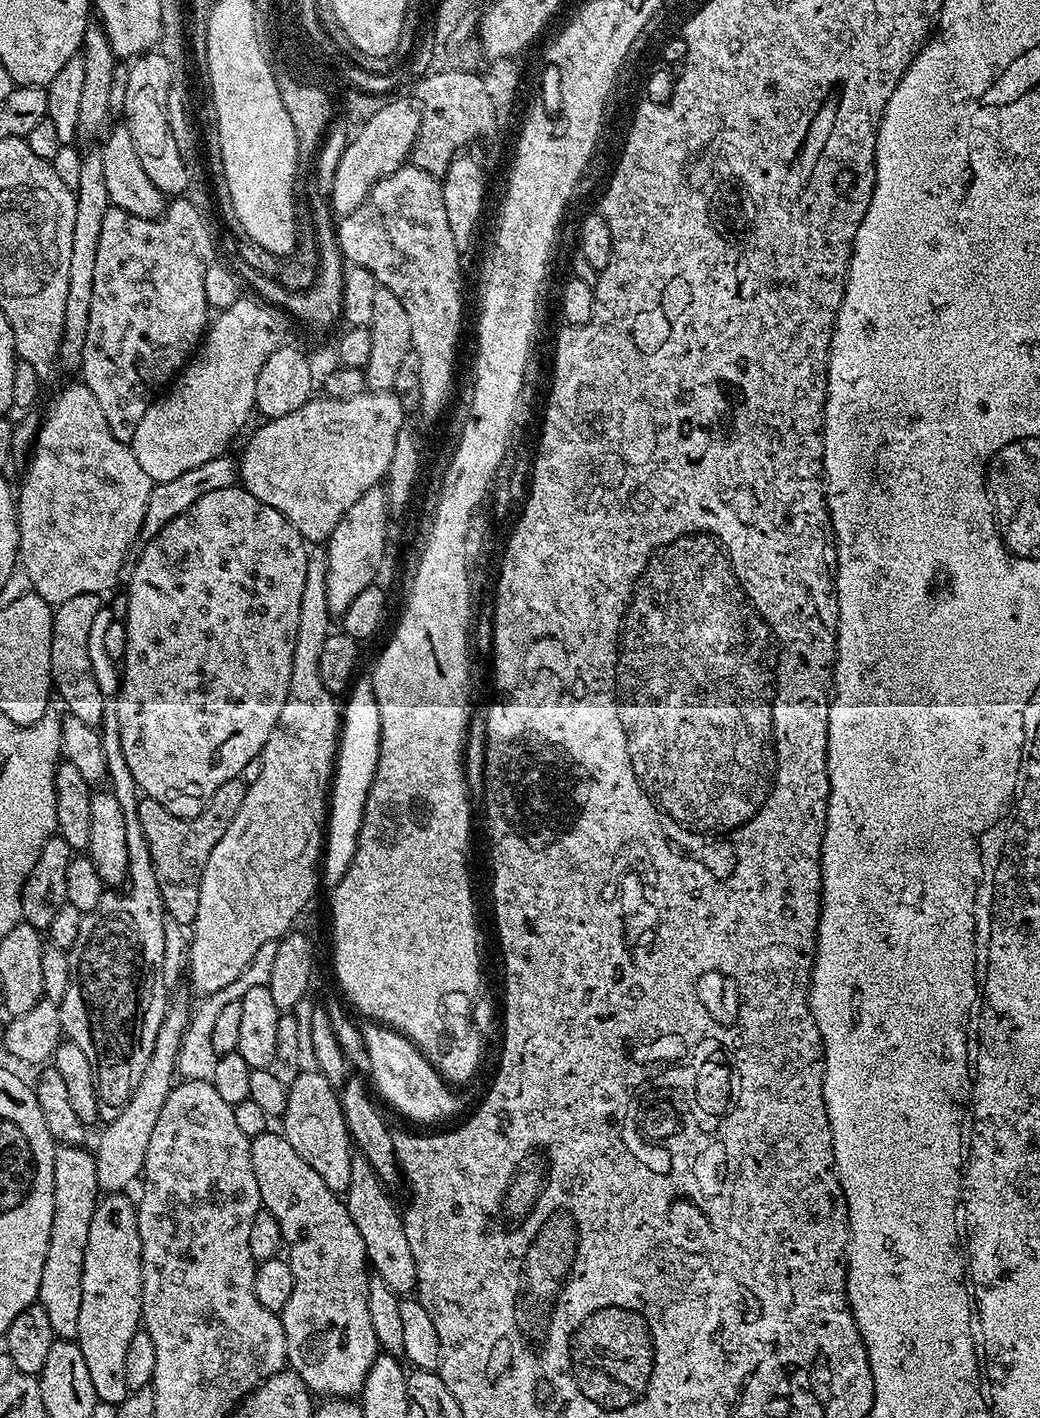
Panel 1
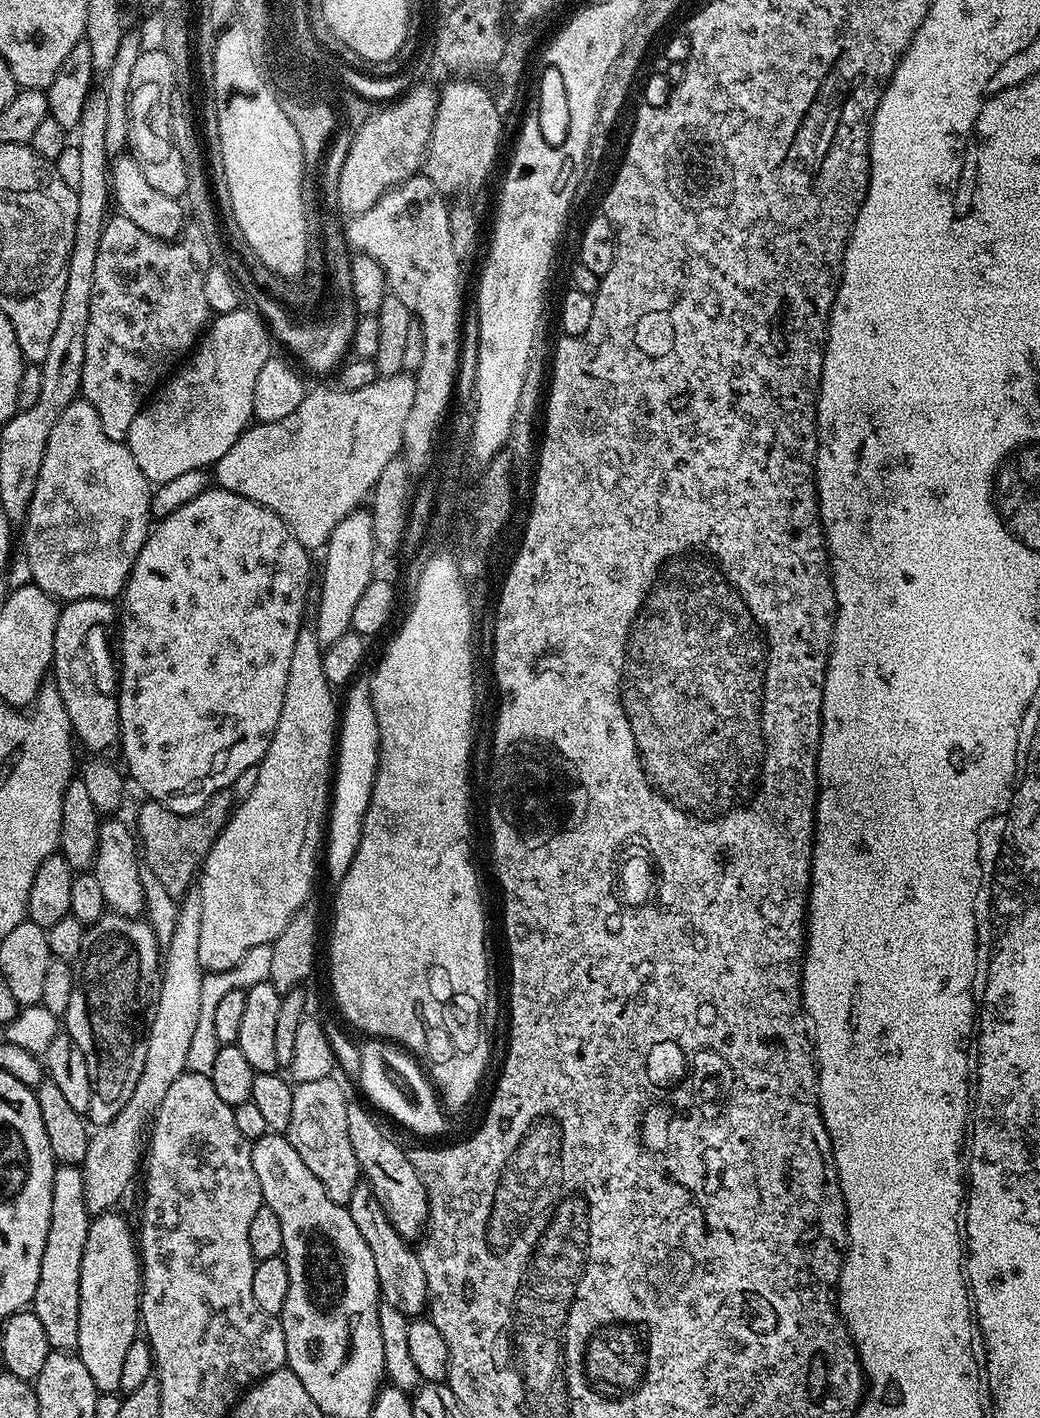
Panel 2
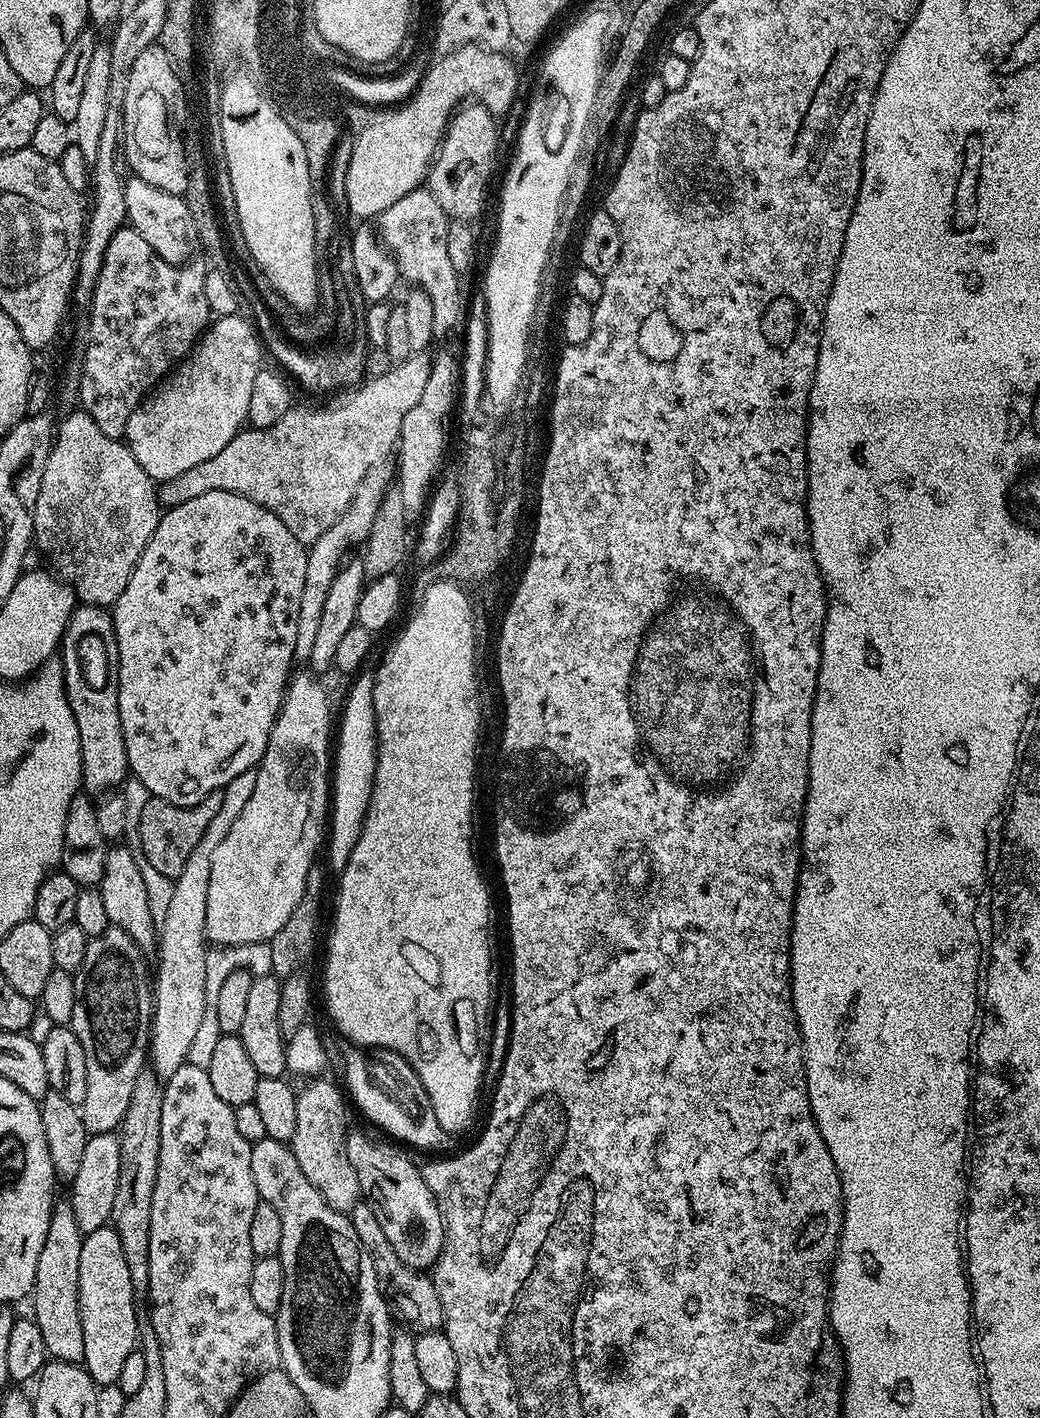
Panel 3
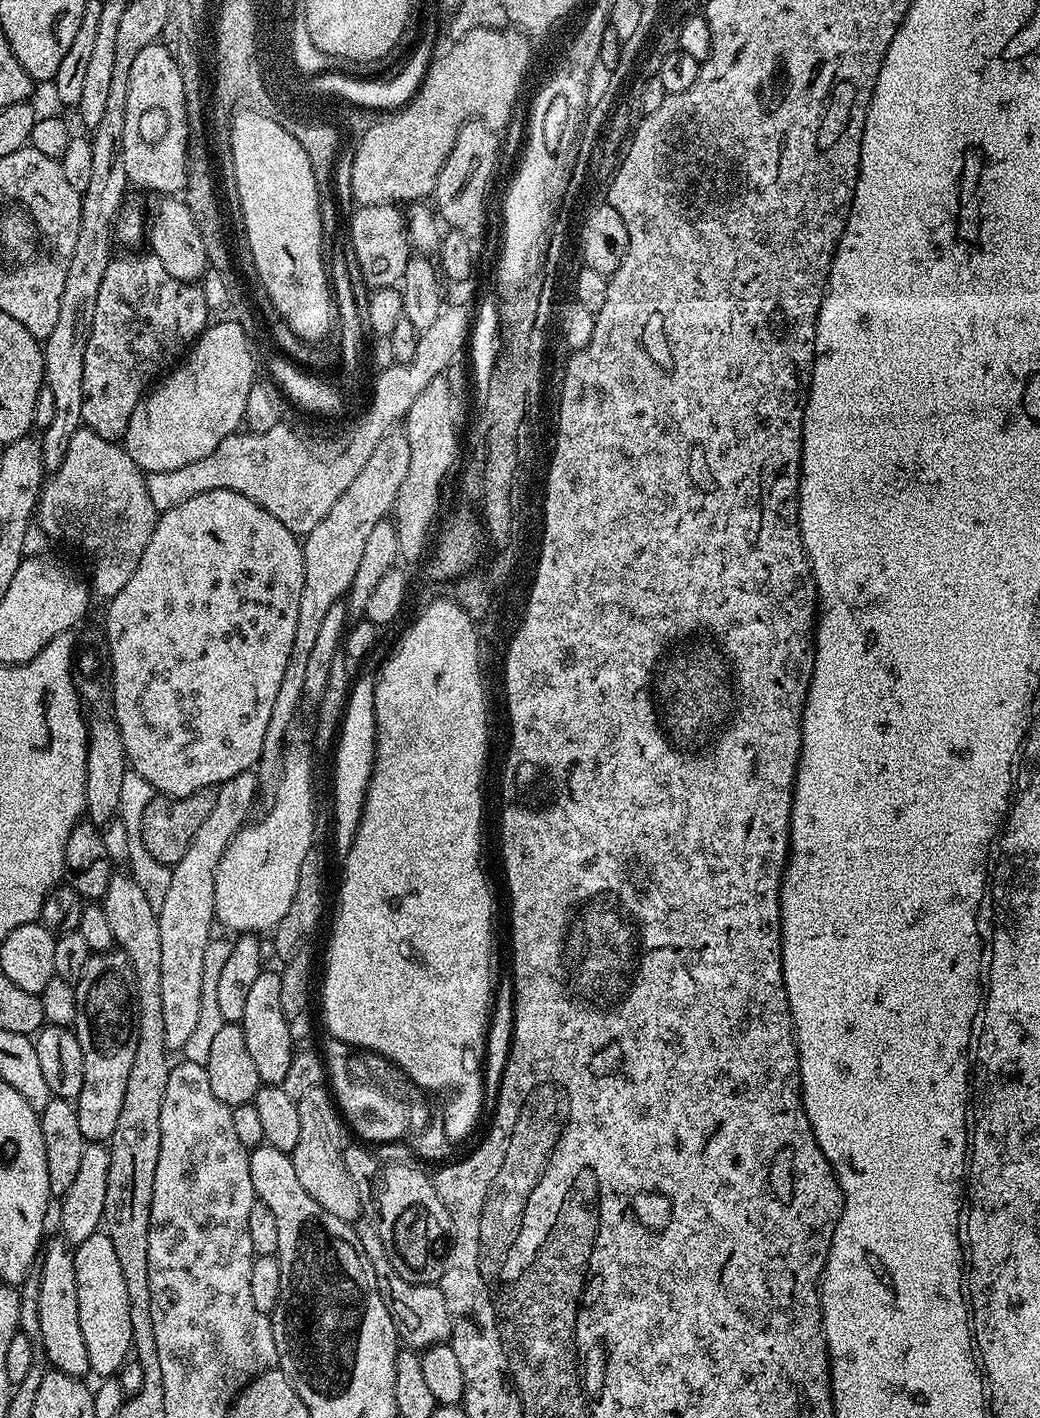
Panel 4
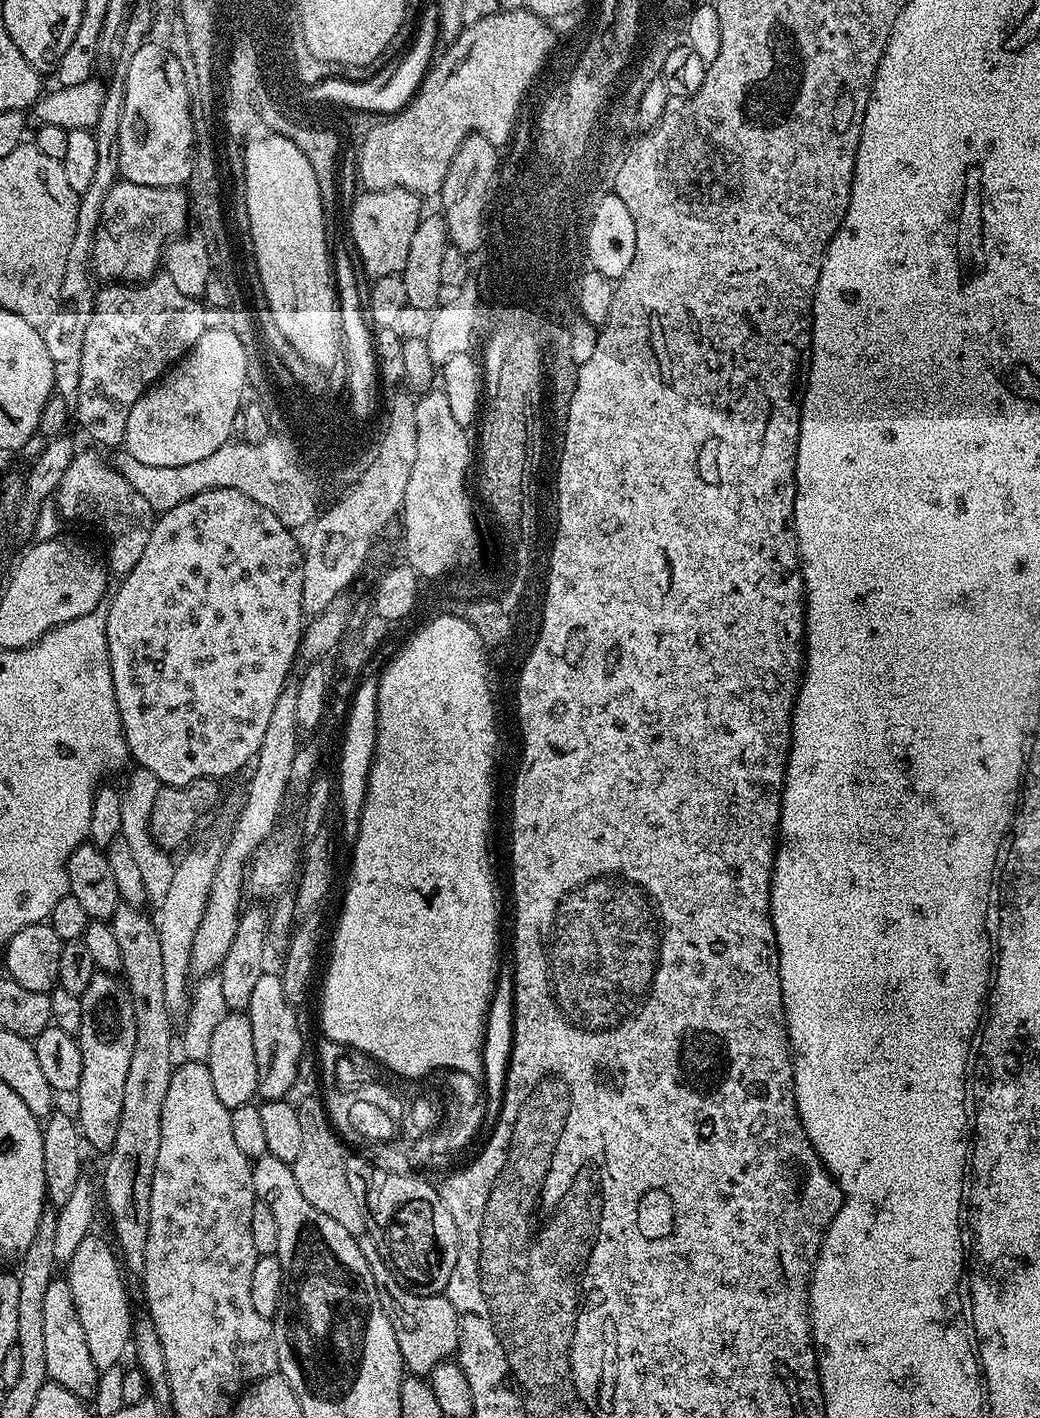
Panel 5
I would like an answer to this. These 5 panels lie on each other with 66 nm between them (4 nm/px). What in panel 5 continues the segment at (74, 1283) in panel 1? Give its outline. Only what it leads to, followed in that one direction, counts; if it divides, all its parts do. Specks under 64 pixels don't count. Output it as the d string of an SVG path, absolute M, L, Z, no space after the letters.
M54 1278L46 1286L46 1299L42 1309L44 1316L44 1348L46 1350L46 1370L51 1383L66 1386L70 1394L88 1402L95 1397L100 1381L101 1369L94 1362L92 1348L86 1346L86 1330L78 1322L78 1310L74 1306L74 1294L70 1294L67 1279Z

